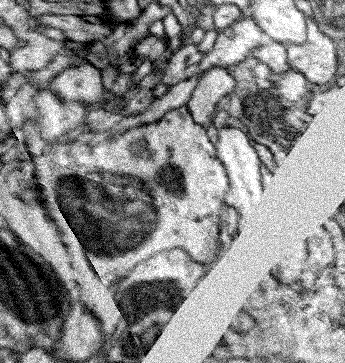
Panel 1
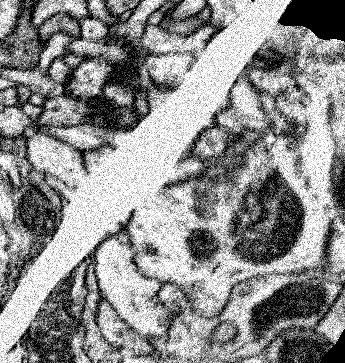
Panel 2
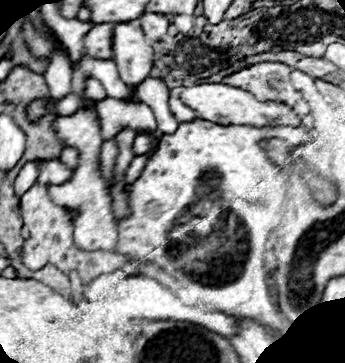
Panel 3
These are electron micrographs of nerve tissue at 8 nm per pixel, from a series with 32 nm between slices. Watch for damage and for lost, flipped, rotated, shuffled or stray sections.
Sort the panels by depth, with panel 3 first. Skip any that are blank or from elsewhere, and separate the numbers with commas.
3, 1, 2

